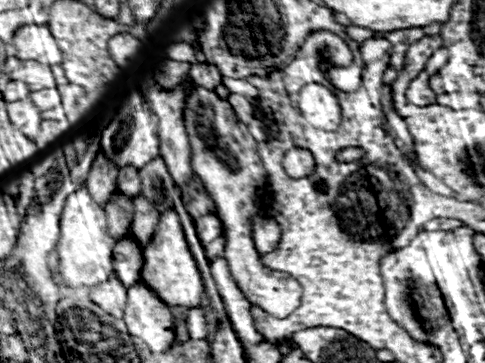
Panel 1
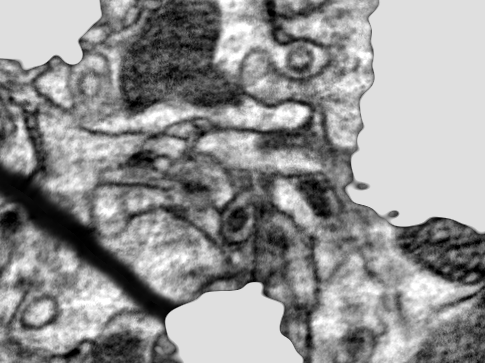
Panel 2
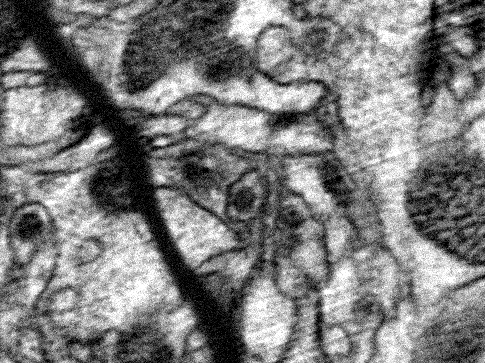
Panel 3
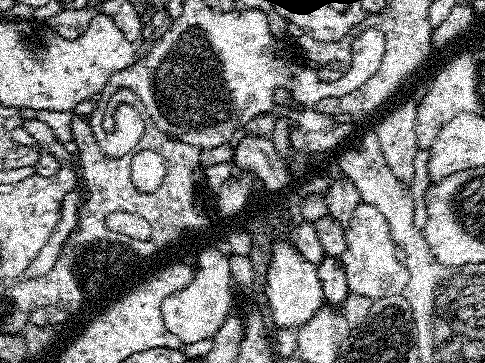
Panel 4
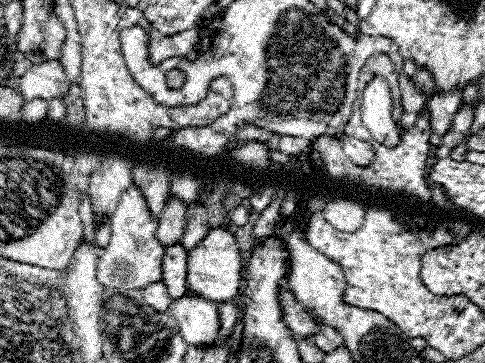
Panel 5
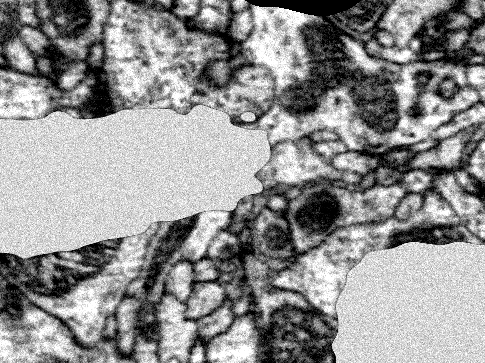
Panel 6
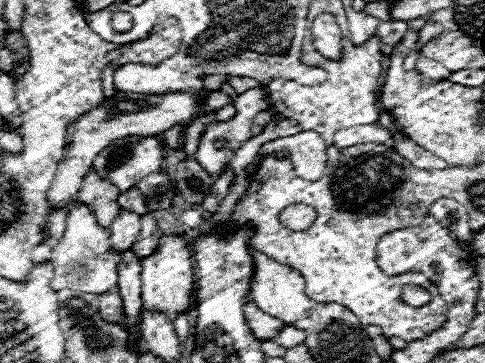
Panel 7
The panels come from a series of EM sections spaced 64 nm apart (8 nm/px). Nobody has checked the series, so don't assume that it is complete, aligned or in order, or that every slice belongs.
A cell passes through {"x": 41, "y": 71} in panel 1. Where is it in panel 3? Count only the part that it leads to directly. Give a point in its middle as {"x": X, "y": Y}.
{"x": 466, "y": 40}

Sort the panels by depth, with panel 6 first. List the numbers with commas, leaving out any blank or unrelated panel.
6, 3, 2, 7, 5, 4, 1

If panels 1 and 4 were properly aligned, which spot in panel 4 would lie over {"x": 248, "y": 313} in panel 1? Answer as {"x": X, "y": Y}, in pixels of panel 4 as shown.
{"x": 222, "y": 332}

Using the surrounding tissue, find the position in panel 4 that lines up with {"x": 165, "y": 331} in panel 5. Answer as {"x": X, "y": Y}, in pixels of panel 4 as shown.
{"x": 354, "y": 354}

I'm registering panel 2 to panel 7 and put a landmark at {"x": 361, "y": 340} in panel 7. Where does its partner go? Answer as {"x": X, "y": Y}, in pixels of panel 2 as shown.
{"x": 96, "y": 355}

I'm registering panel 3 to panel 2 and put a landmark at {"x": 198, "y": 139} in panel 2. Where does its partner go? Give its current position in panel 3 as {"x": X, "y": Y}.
{"x": 201, "y": 117}

